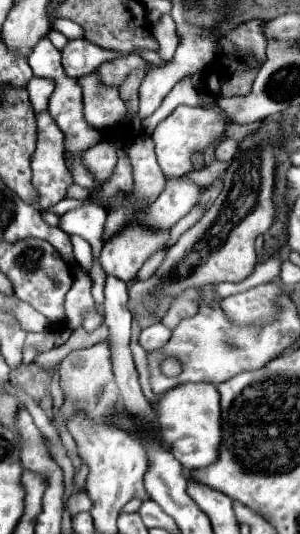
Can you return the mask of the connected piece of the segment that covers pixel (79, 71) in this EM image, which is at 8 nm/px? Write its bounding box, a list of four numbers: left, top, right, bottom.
[61,39,111,77]

